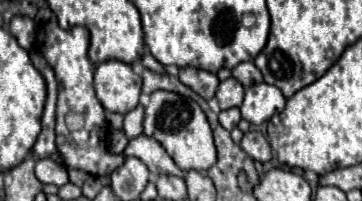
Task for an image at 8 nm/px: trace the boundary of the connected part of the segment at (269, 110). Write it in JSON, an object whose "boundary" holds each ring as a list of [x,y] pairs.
{"boundary":[[[260,82],[246,88],[240,112],[242,118],[246,118],[250,124],[260,126],[262,122],[268,122],[274,114],[280,114],[284,110],[284,104],[286,98],[282,96],[280,88]]]}

